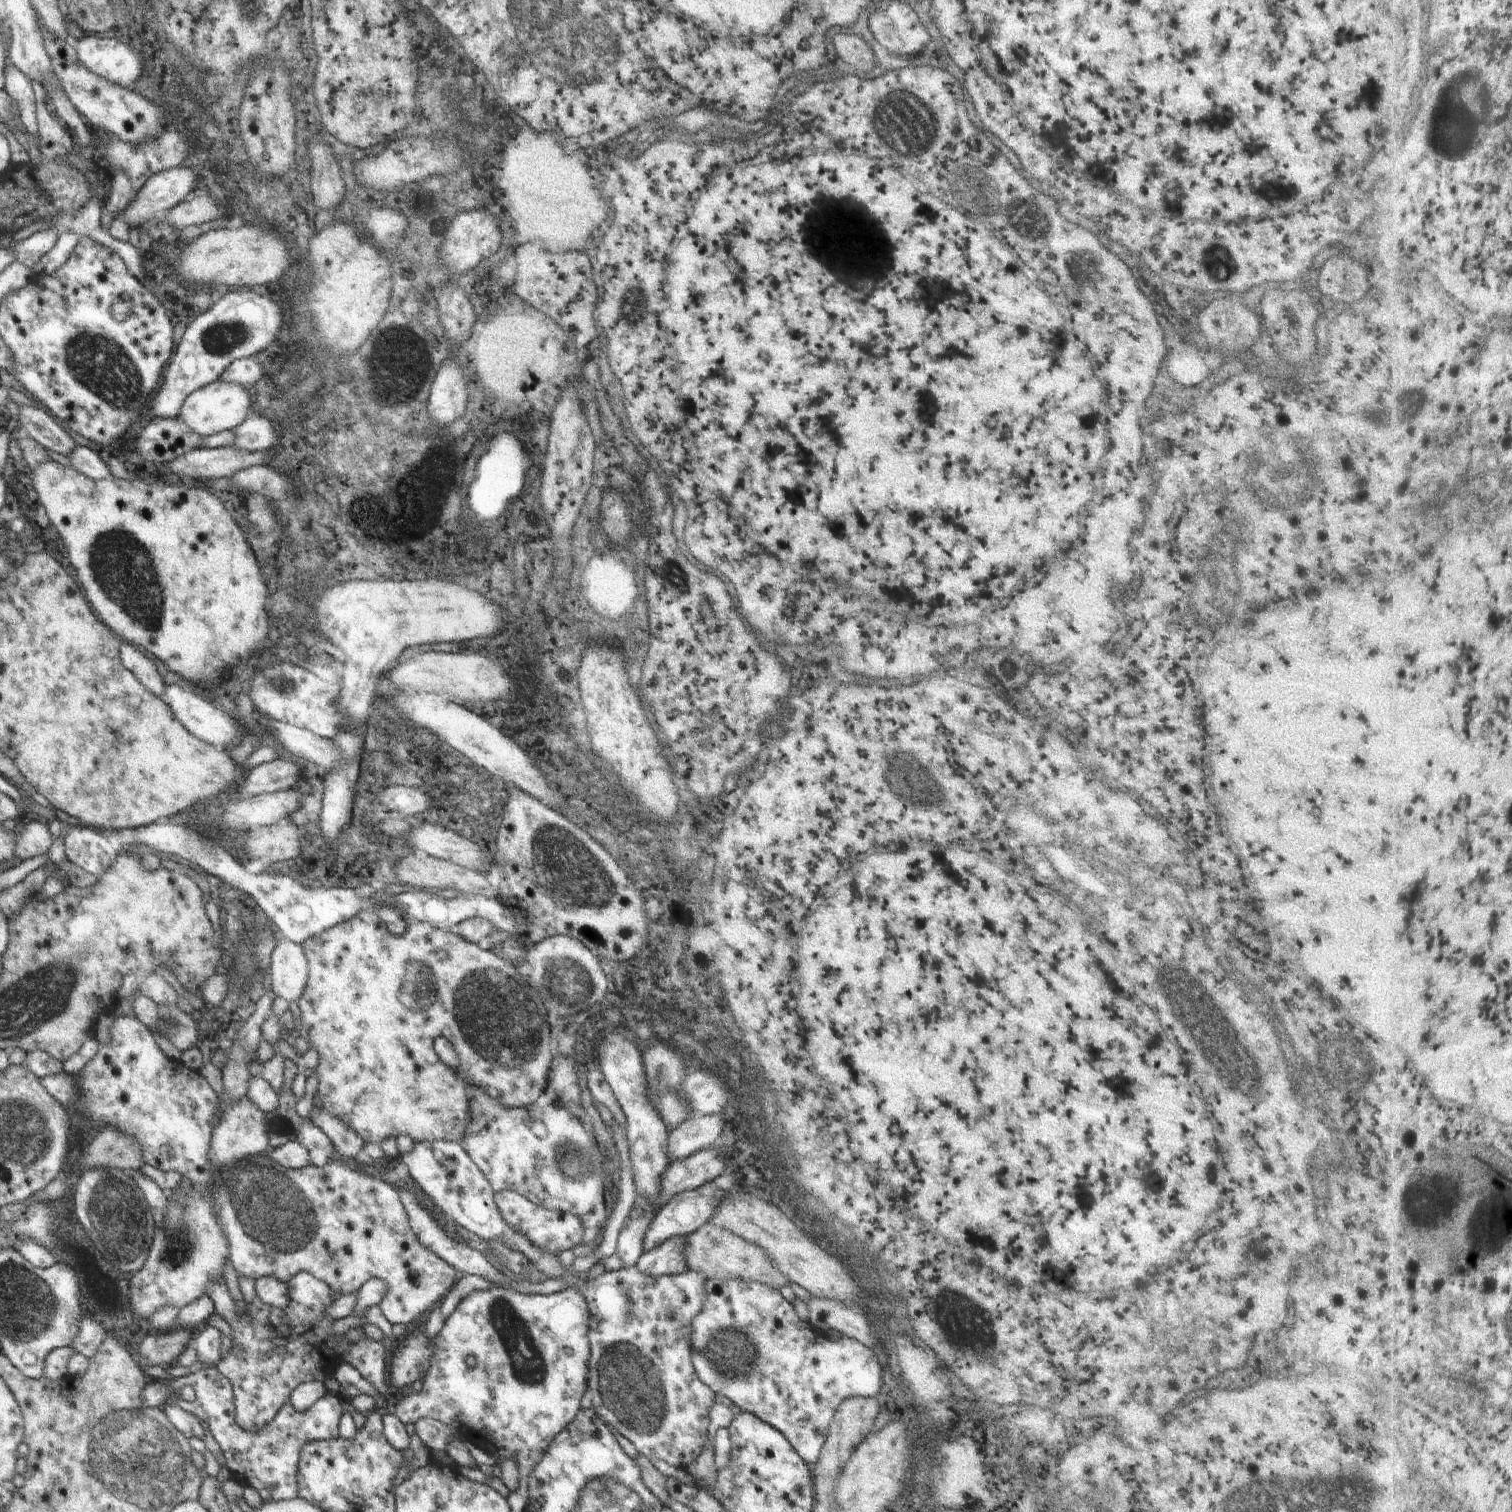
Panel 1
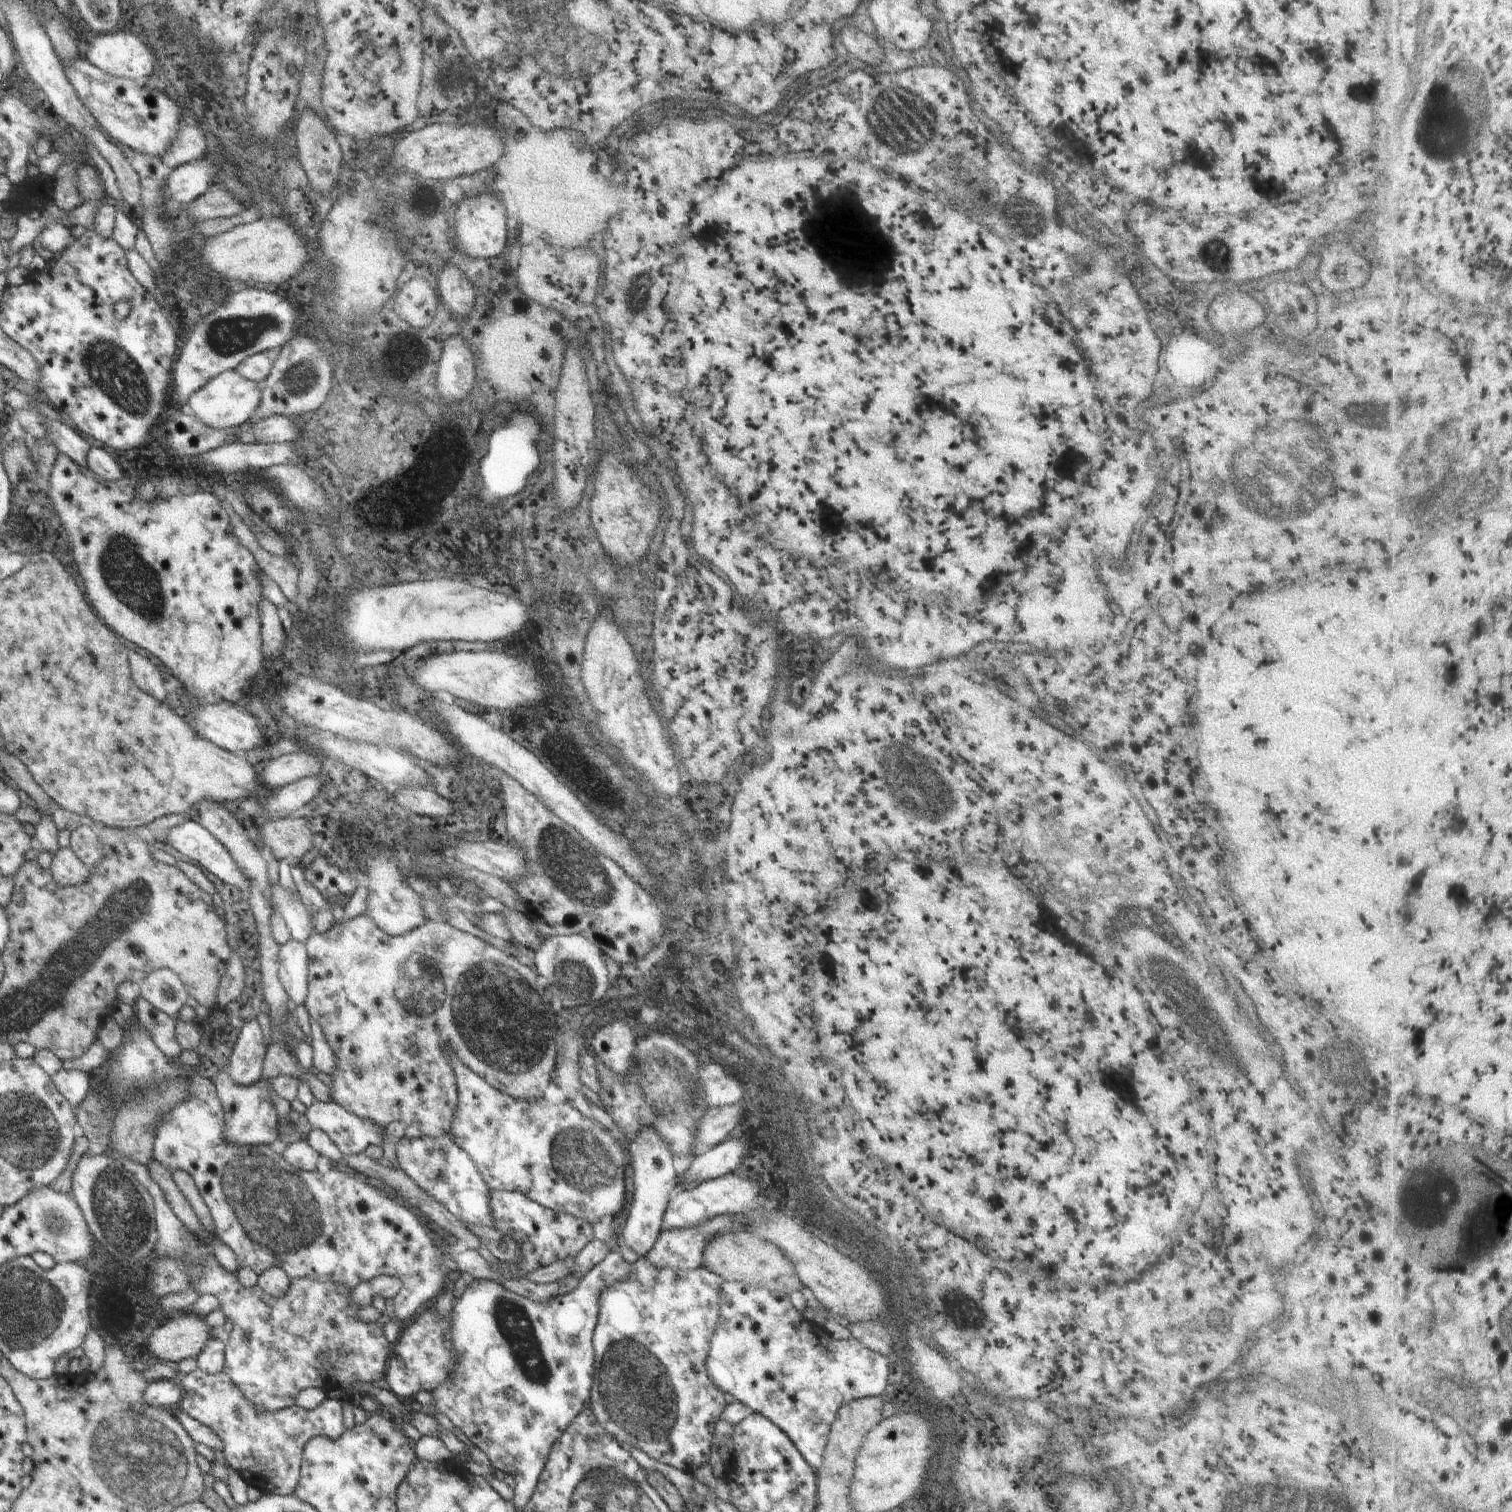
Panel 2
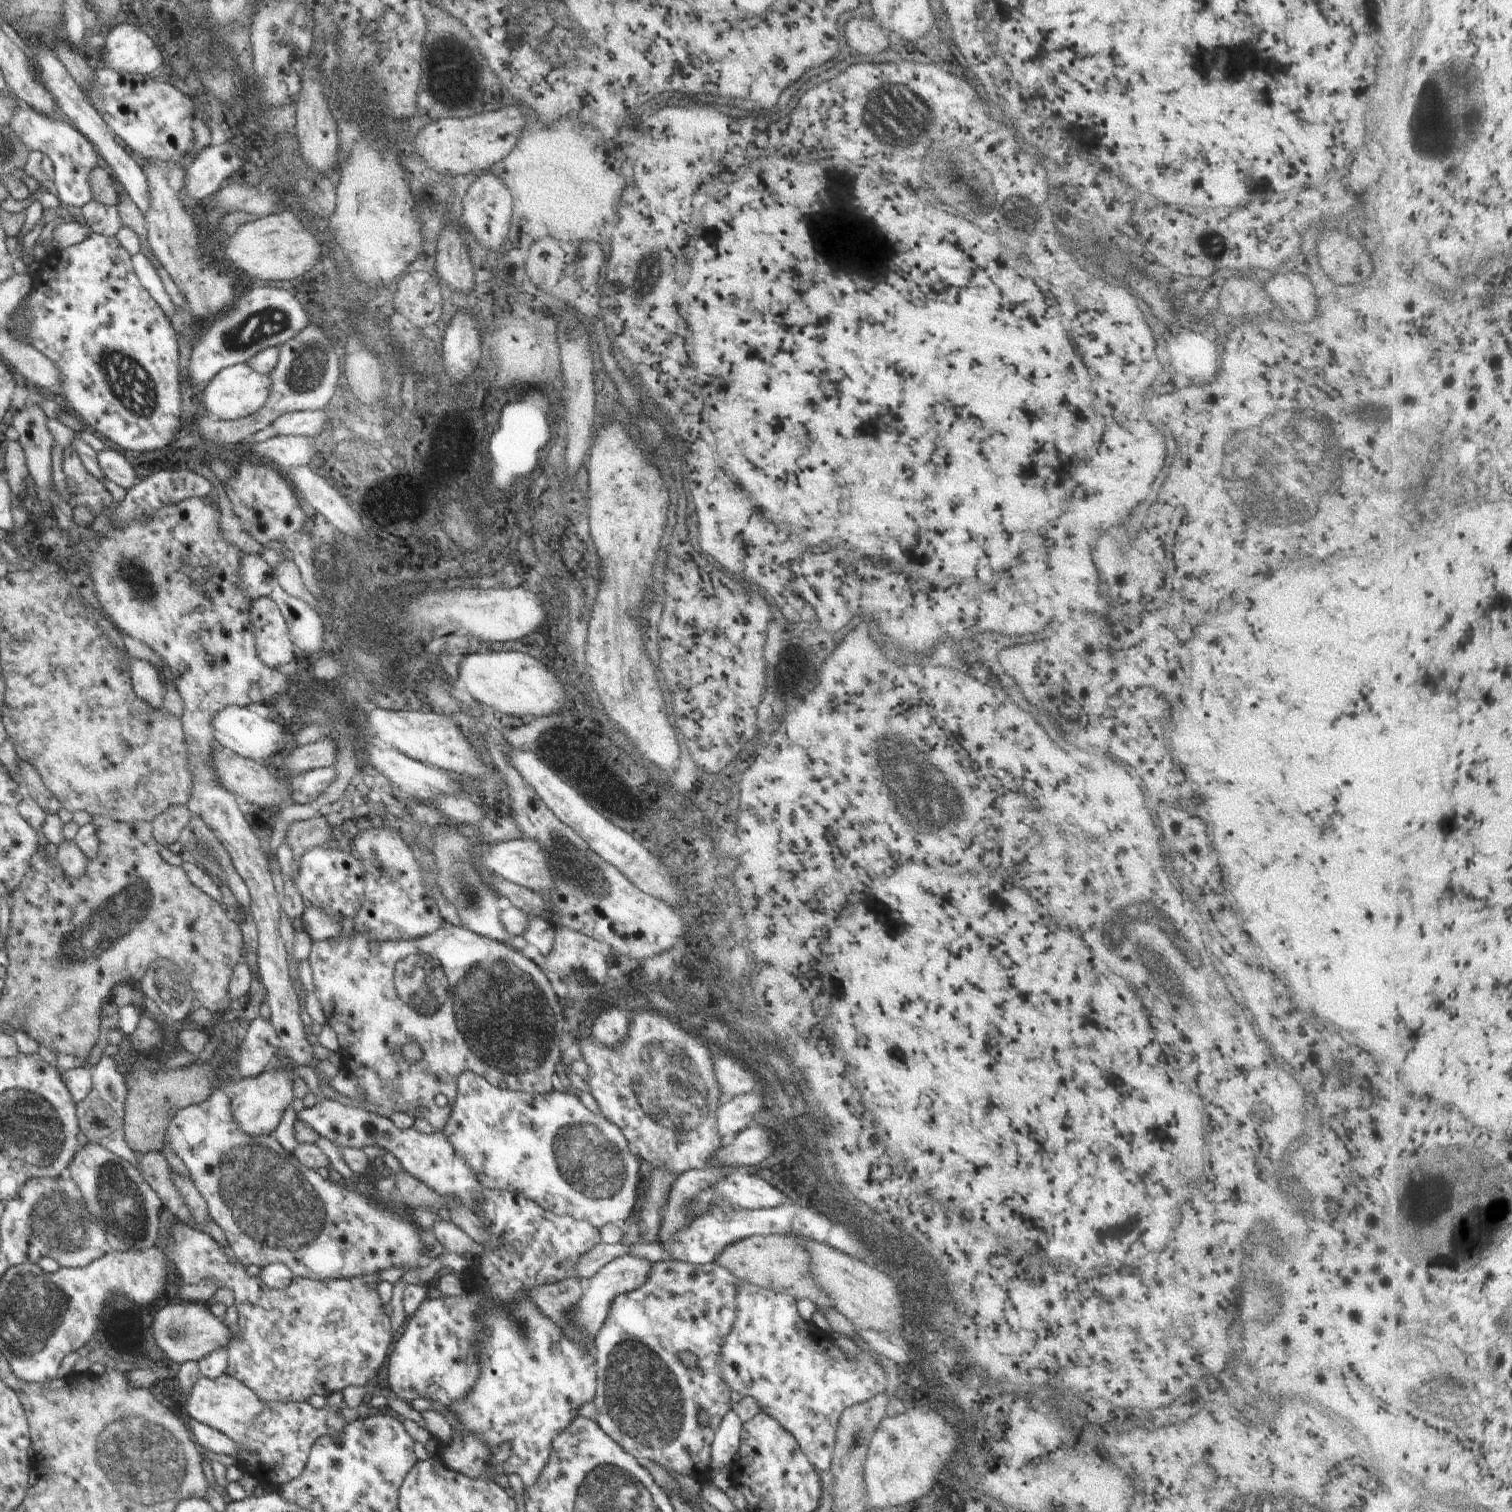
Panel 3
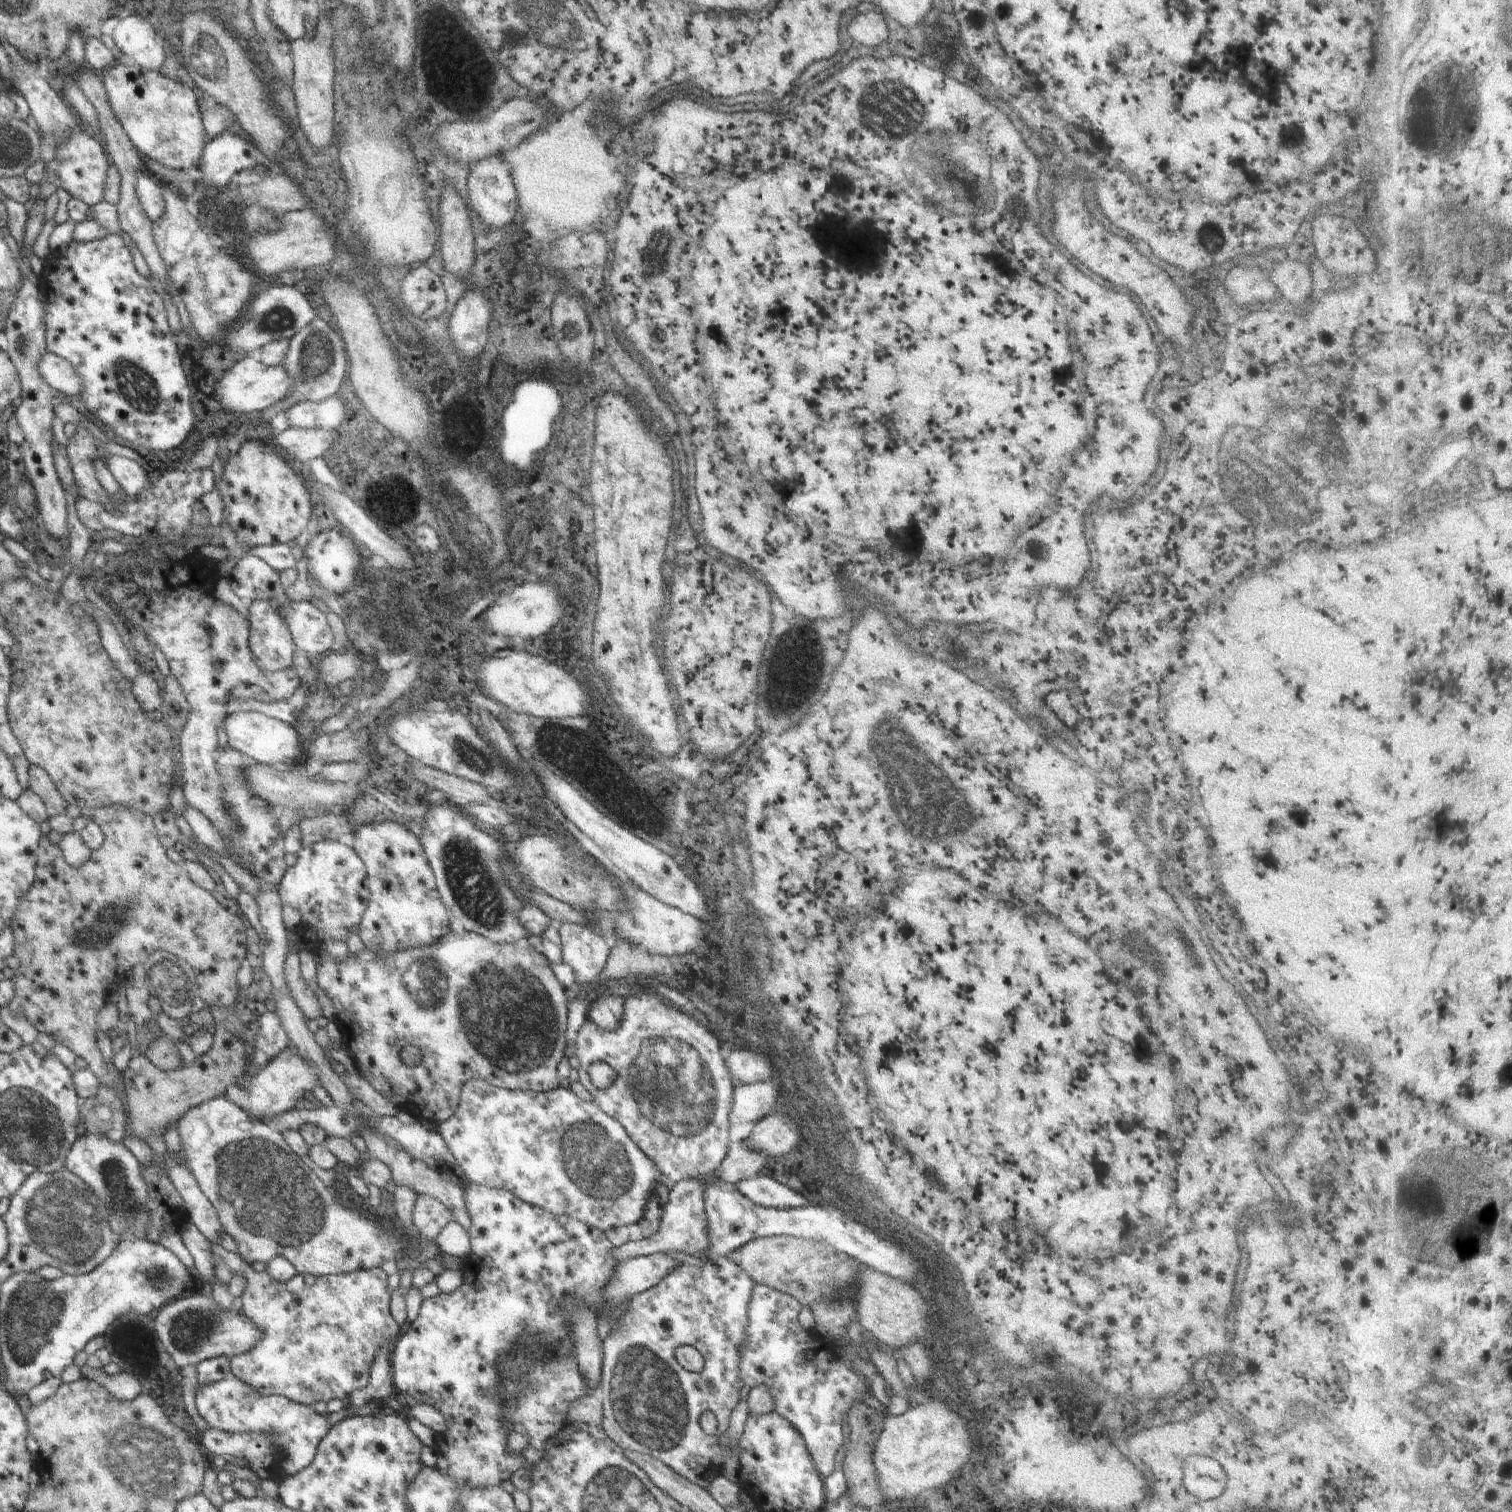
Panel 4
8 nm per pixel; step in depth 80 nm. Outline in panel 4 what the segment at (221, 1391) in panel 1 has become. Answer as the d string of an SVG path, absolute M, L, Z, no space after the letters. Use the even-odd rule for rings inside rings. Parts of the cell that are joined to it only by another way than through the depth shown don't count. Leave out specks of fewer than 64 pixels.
M234 1376L217 1383L198 1385L195 1392L194 1404L212 1428L229 1433L268 1433L275 1436L275 1441L282 1448L275 1455L275 1464L269 1472L270 1475L278 1474L280 1478L296 1475L306 1468L314 1460L321 1438L330 1430L329 1414L321 1416L313 1406L288 1400L282 1395L260 1395Z

